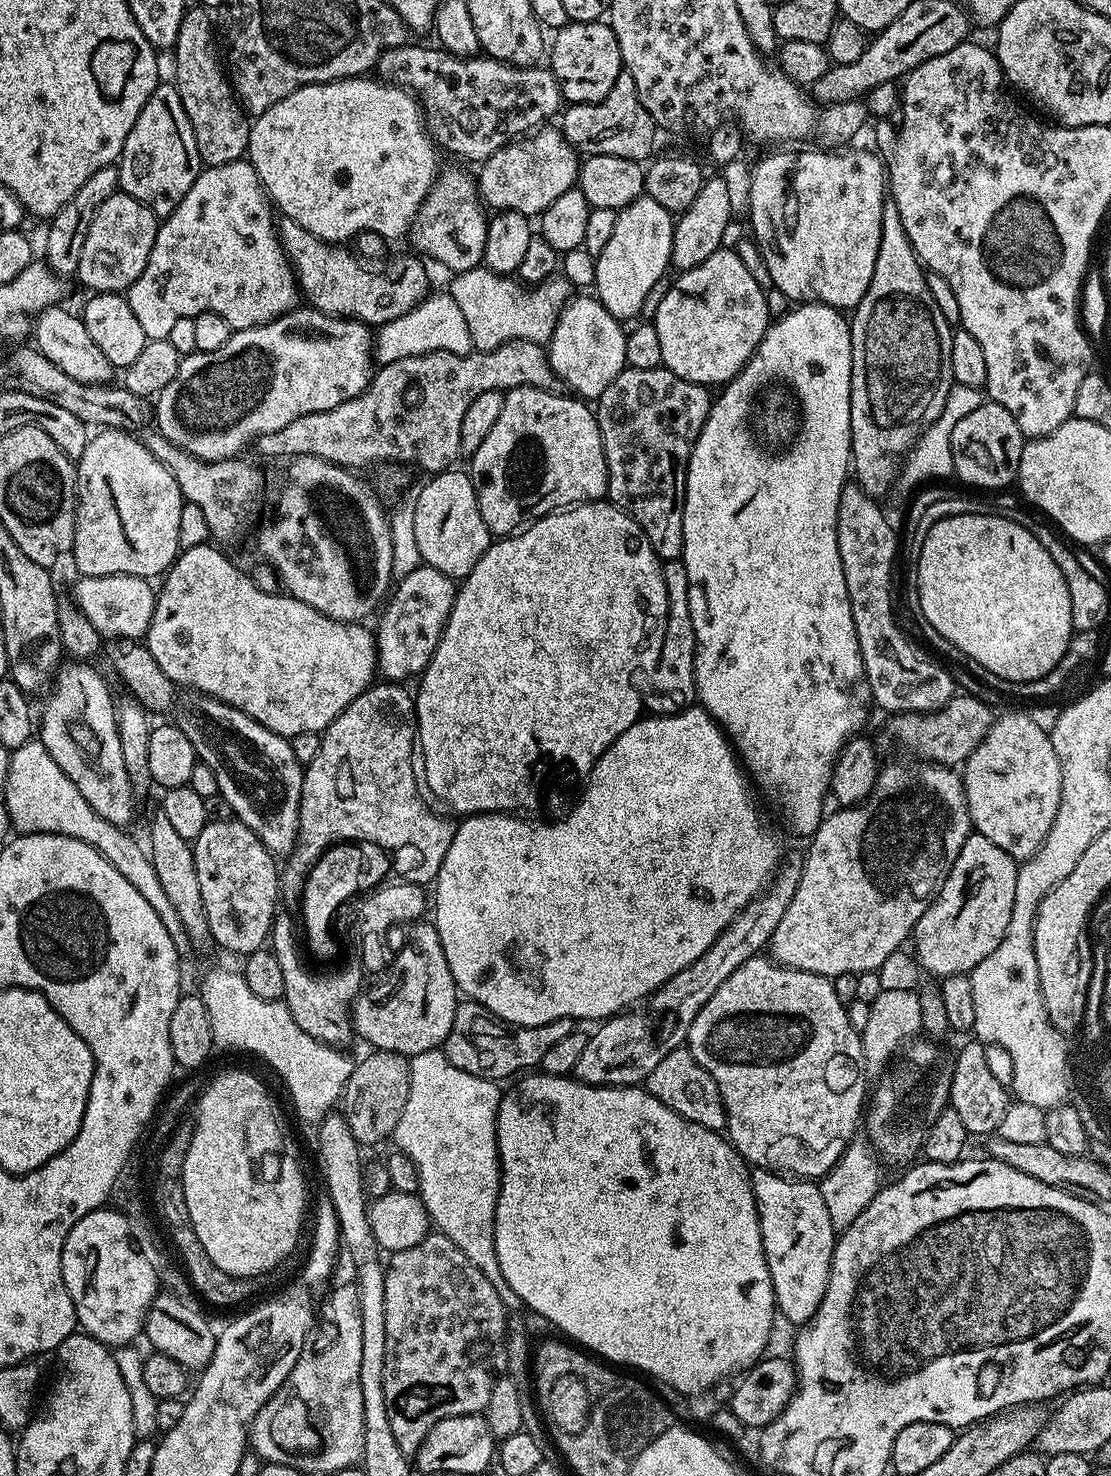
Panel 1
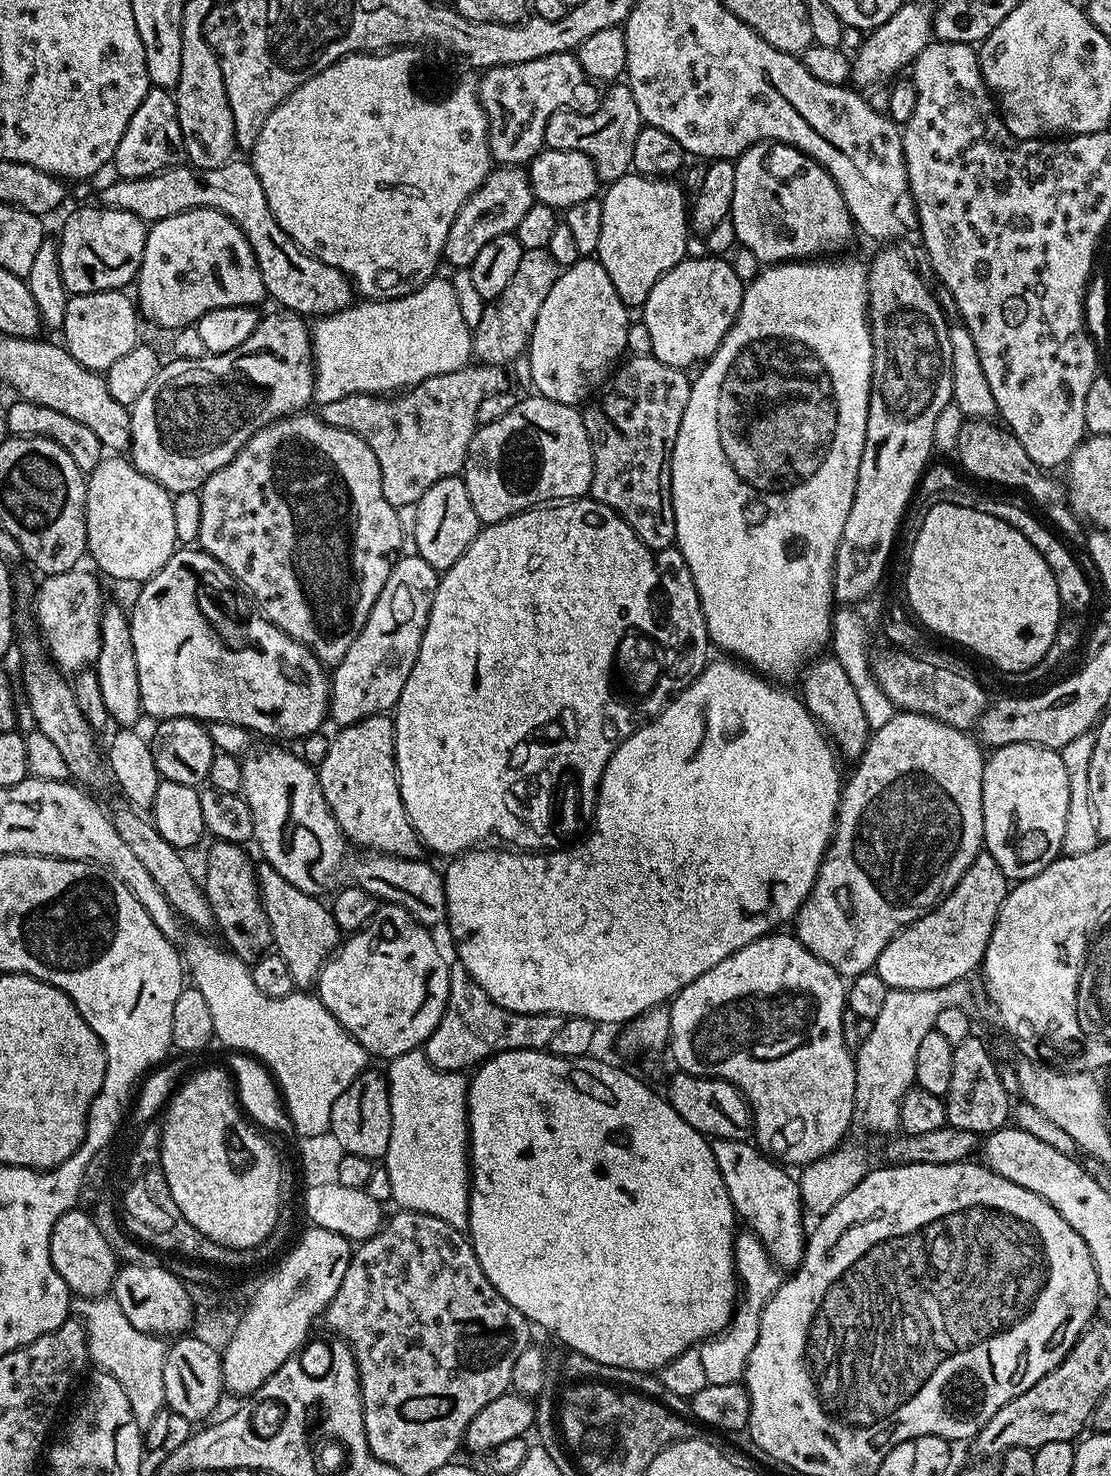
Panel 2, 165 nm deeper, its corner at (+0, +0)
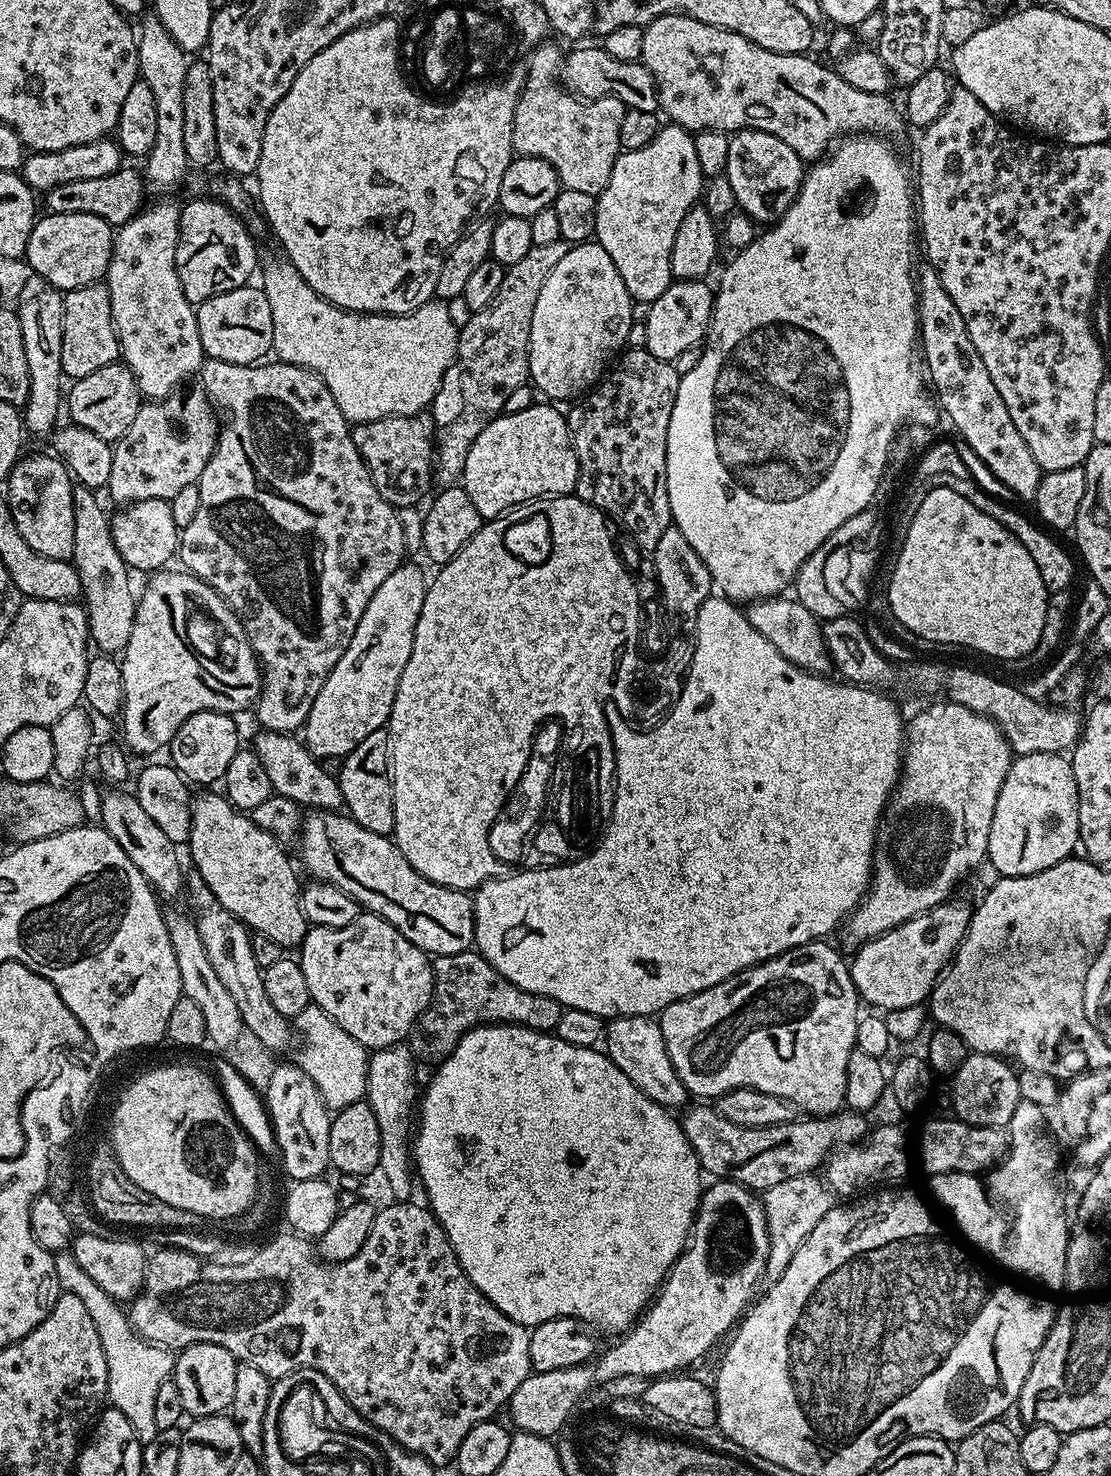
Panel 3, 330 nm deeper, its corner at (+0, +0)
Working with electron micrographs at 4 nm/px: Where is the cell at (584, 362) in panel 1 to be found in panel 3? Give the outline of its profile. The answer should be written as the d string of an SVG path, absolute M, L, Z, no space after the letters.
M585 242L569 247L566 258L562 258L562 262L550 270L550 278L546 278L546 286L542 286L538 303L534 306L528 343L528 374L531 383L539 391L541 388L549 396L545 397L552 402L575 401L583 397L605 375L614 357L627 345L630 326L634 322L632 307L632 295L626 290L626 282L622 282L622 274L618 274L618 266L610 262L610 254L606 254L600 244Z

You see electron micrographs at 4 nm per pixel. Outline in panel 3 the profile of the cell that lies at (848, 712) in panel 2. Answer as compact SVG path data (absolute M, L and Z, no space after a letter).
M787 595L768 596L764 600L753 600L747 605L746 615L750 626L762 634L794 666L798 666L804 672L815 672L817 674L828 674L833 671L833 662L830 654L827 652L826 642L823 641L823 630L821 621L816 619L802 602L795 598L789 598Z

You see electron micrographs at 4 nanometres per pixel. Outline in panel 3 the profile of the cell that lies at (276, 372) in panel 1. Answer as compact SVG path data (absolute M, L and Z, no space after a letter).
M195 387L141 403L134 422L130 422L130 430L115 441L114 467L110 469L106 492L117 500L117 505L127 506L143 500L169 501L178 490L199 481L206 462L214 454L222 424L216 421L209 393L203 387Z

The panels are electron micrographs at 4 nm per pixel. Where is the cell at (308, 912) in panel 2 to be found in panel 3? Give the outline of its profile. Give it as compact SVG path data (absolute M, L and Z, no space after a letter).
M204 790L192 802L192 829L188 839L187 851L192 851L192 860L196 863L195 871L204 880L204 885L212 891L214 898L230 910L245 928L255 935L270 938L270 942L278 942L281 950L299 949L306 938L310 927L304 917L304 908L300 905L302 880L296 877L288 856L284 853L285 845L280 843L271 833L255 824L251 815L245 814L232 805L228 797L216 790Z

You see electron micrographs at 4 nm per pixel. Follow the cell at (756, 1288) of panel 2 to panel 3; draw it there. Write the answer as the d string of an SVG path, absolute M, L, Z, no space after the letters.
M808 1173L798 1178L788 1178L765 1189L762 1194L762 1203L767 1218L767 1234L770 1242L764 1276L767 1281L771 1282L785 1273L786 1266L790 1264L798 1246L833 1208L834 1196L821 1177Z

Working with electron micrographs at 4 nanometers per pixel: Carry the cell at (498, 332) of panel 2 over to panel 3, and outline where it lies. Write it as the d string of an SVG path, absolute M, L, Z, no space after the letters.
M562 239L546 246L533 244L526 258L505 267L498 294L494 294L485 308L471 313L466 326L459 329L456 358L446 370L430 405L432 422L436 425L434 480L437 485L452 486L463 477L466 454L470 454L474 438L504 412L510 393L529 383L528 343L534 306L542 286L546 286L546 278L550 278L550 270L566 258L569 247L568 241Z

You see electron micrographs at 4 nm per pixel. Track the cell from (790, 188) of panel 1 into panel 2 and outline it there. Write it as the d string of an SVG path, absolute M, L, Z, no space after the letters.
M765 142L741 152L735 161L730 225L761 265L840 254L852 240L852 215L830 174L790 144Z

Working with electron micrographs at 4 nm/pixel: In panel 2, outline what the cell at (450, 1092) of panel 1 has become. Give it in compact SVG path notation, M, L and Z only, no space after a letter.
M417 1050L387 1061L390 1146L382 1167L390 1174L391 1203L406 1212L425 1212L450 1226L468 1227L468 1081L464 1072L438 1070Z

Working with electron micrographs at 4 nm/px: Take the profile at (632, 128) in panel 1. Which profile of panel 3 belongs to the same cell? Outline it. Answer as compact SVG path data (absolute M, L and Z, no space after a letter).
M545 42L539 44L531 49L532 52L532 64L527 65L526 68L526 79L524 81L524 91L520 93L520 99L516 101L516 109L514 110L514 122L512 123L512 151L516 156L529 156L530 158L542 158L546 162L550 162L550 166L554 166L556 171L556 177L561 182L563 187L569 188L570 190L579 190L585 194L599 197L602 190L606 190L606 182L610 182L610 170L614 170L614 162L619 158L621 154L620 146L620 131L622 130L622 118L625 114L624 103L618 98L613 96L603 96L597 100L586 100L576 95L575 92L568 91L567 88L561 86L559 83L552 84L552 79L557 79L558 73L562 68L562 51L553 42Z

